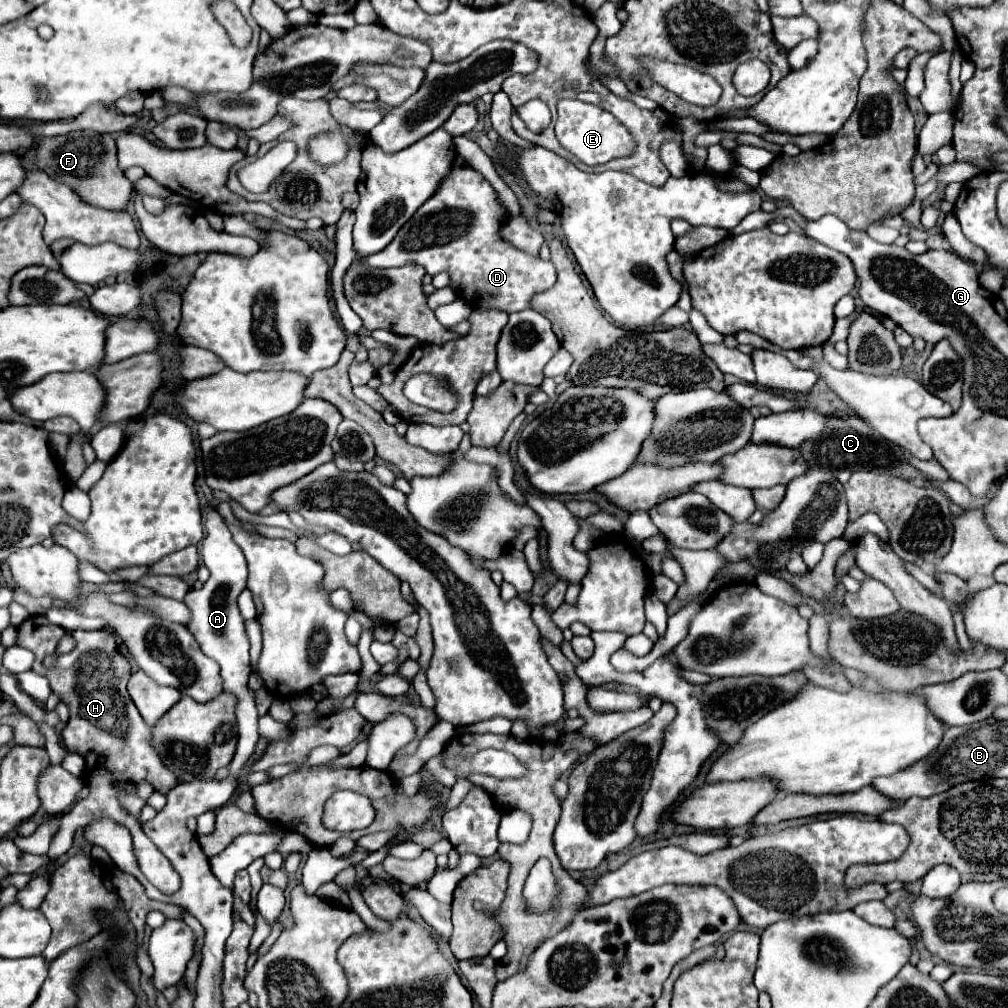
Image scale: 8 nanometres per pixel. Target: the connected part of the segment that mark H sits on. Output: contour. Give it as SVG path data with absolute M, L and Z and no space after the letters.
M30 616L26 622L20 624L18 632L20 632L18 646L28 648L36 654L32 670L48 678L52 692L56 692L70 710L70 720L60 736L62 736L62 744L70 752L80 754L84 758L86 768L84 768L82 780L90 790L86 798L78 800L68 812L62 814L60 828L50 842L48 856L58 858L60 854L64 854L72 846L72 836L80 826L86 826L92 820L106 816L126 826L132 832L136 858L144 876L160 892L174 894L180 888L178 872L174 872L174 868L158 852L158 848L150 840L146 840L146 834L142 832L140 822L136 822L134 816L120 804L122 784L138 786L140 782L148 782L154 786L156 792L168 794L178 784L178 778L174 772L170 772L170 768L164 766L162 754L152 744L152 728L142 720L140 712L136 710L134 702L126 692L126 684L132 670L128 660L116 650L114 636L106 630L96 630L96 632L78 630L74 632L74 640L76 640L74 650L58 656L58 668L46 670L42 666L42 658L46 654L56 652L56 646L66 632L50 624L44 616Z

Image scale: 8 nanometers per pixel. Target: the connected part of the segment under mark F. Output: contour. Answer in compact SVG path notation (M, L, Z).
M74 130L54 138L42 138L36 144L36 164L56 182L70 186L80 196L80 200L90 206L120 212L122 208L126 210L126 204L132 196L132 184L118 168L116 142L112 134Z

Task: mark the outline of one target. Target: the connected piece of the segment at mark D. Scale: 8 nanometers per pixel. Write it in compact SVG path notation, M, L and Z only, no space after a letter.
M456 166L450 172L450 176L442 182L438 192L416 210L416 214L398 230L394 240L384 250L364 258L356 258L352 266L364 264L370 268L390 268L390 266L404 266L404 264L420 264L432 276L446 270L450 274L450 286L456 290L458 298L466 300L472 308L488 306L488 308L504 310L508 314L526 310L532 296L548 290L556 282L556 270L552 262L544 262L540 258L530 260L530 254L520 252L510 244L504 244L498 238L498 230L504 224L504 220L506 214L502 214L502 206L488 180L474 168Z

